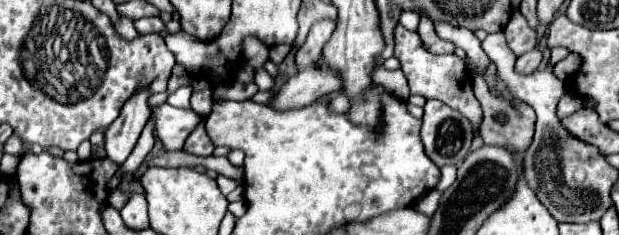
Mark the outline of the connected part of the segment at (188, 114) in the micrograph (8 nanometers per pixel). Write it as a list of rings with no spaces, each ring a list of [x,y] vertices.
[[[167,102],[161,106],[151,108],[151,120],[155,122],[157,136],[165,144],[167,150],[181,150],[189,132],[193,132],[197,120],[201,120],[199,114],[193,110],[181,110]]]

